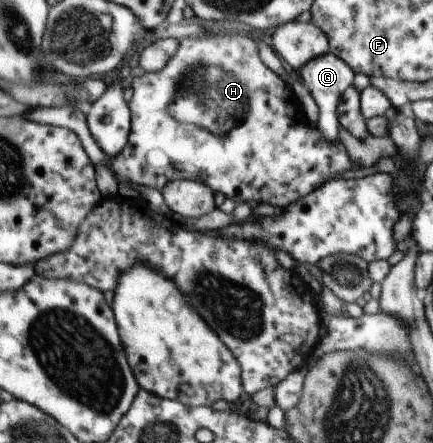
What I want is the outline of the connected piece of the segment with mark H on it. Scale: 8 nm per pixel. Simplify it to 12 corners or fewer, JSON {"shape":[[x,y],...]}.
{"shape":[[257,41],[135,76],[119,184],[284,210],[360,167]]}

